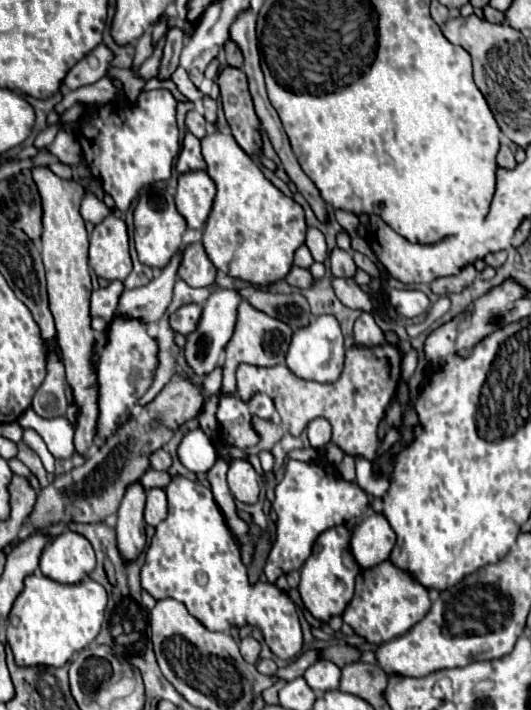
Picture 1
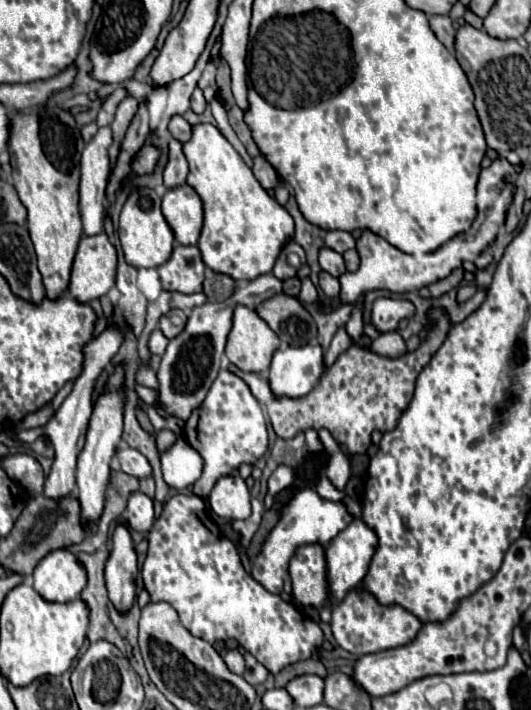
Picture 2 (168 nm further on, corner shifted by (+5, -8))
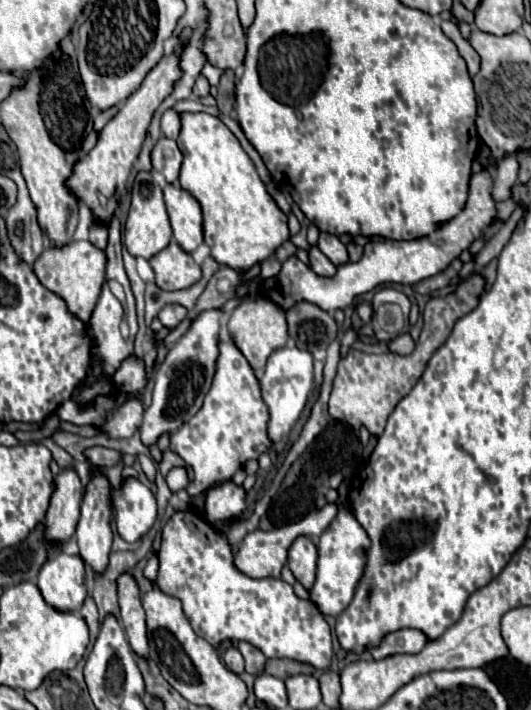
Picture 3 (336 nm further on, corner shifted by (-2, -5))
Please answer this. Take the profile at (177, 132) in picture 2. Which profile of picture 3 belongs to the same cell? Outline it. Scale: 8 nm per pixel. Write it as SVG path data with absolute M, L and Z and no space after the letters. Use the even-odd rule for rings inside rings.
M166 110L162 114L162 120L160 120L160 130L162 130L162 134L166 138L176 140L178 138L178 132L180 132L180 116L178 116L178 112Z

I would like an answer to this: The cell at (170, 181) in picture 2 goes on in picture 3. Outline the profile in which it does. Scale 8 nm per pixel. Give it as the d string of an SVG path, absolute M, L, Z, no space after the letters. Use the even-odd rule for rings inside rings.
M160 138L152 148L152 166L156 172L164 174L166 182L174 184L180 174L182 154L178 150L178 144L170 138Z

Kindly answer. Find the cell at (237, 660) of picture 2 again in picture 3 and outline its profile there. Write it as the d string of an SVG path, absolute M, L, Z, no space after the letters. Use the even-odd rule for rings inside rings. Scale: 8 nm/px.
M228 648L222 656L224 664L234 672L234 674L242 674L244 672L244 658L236 648Z

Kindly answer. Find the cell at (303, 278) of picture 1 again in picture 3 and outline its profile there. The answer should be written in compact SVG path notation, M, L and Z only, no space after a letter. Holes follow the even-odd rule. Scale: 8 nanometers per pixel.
M206 310L194 322L188 334L184 334L168 352L166 360L160 364L152 390L152 404L144 410L144 420L140 426L140 438L144 446L154 446L162 434L176 432L186 420L190 420L204 402L210 390L216 358L218 358L218 316L220 310Z

